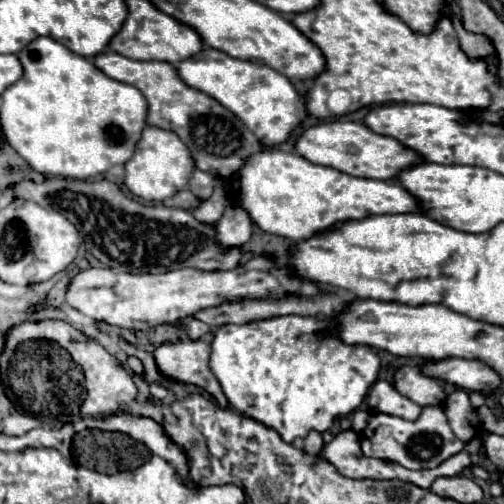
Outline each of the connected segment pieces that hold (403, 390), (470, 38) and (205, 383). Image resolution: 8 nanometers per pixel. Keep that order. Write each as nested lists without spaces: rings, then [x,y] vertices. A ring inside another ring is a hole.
[[[403,366],[395,374],[395,388],[405,398],[419,406],[441,406],[445,398],[443,382],[437,378],[427,378],[417,366]]]
[[[453,16],[451,20],[453,20],[453,28],[455,28],[457,36],[459,36],[461,48],[463,48],[469,56],[479,58],[479,56],[495,54],[495,50],[493,50],[493,46],[491,46],[491,42],[489,42],[489,38],[487,38],[487,36],[467,32],[467,30],[463,28],[463,22],[461,22],[461,18],[459,18],[459,16]]]
[[[185,340],[185,342],[175,342],[175,344],[161,344],[155,352],[155,364],[157,370],[183,384],[195,384],[209,392],[221,408],[229,408],[229,402],[209,370],[209,352],[211,346],[203,340]]]

